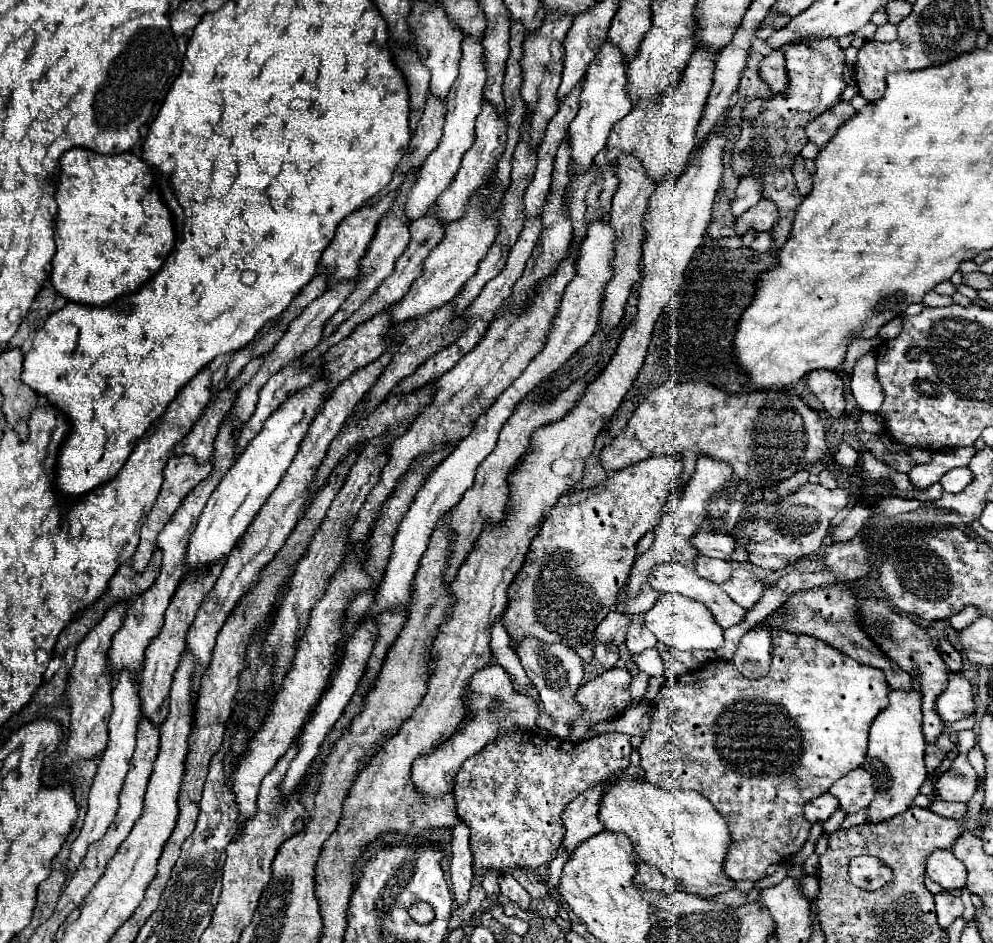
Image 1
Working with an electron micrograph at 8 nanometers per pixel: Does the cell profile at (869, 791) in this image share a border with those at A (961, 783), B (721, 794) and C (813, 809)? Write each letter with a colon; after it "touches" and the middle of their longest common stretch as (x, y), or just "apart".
A: apart
B: touches (843, 775)
C: touches (835, 797)

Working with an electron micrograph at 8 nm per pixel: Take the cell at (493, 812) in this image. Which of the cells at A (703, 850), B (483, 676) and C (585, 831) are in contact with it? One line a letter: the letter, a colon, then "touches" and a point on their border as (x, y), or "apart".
A: touches (616, 771)
B: touches (483, 748)
C: touches (565, 808)

